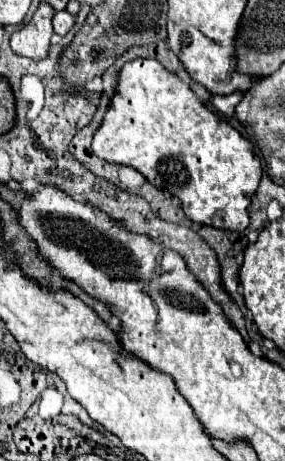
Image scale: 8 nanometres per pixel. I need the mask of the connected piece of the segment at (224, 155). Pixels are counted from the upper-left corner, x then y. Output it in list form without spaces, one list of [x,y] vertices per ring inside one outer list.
[[[139,58],[123,66],[117,94],[105,112],[101,128],[93,136],[93,152],[107,162],[139,170],[153,186],[171,192],[179,198],[187,218],[197,224],[237,232],[243,232],[249,226],[249,204],[263,174],[261,160],[255,160],[253,144],[201,104],[201,100],[179,76],[167,72],[153,58]]]

